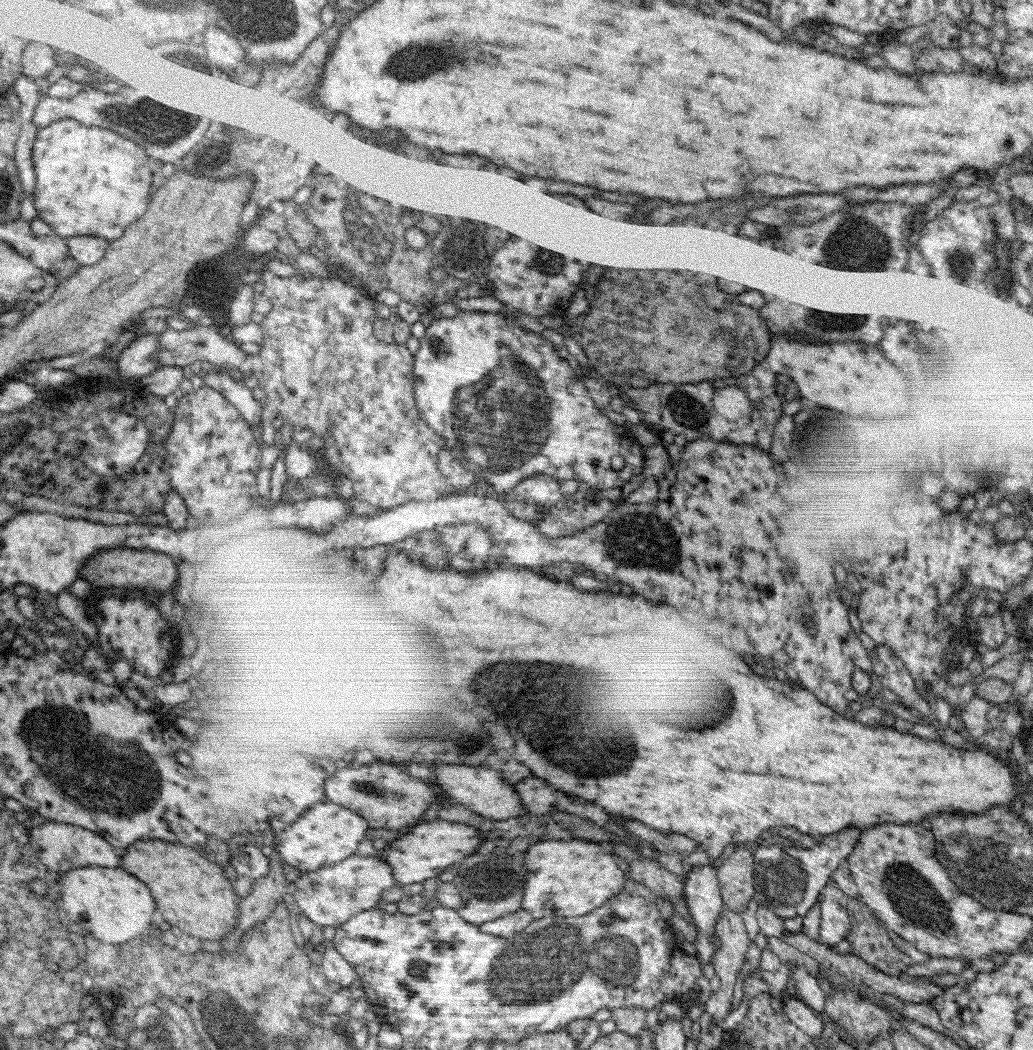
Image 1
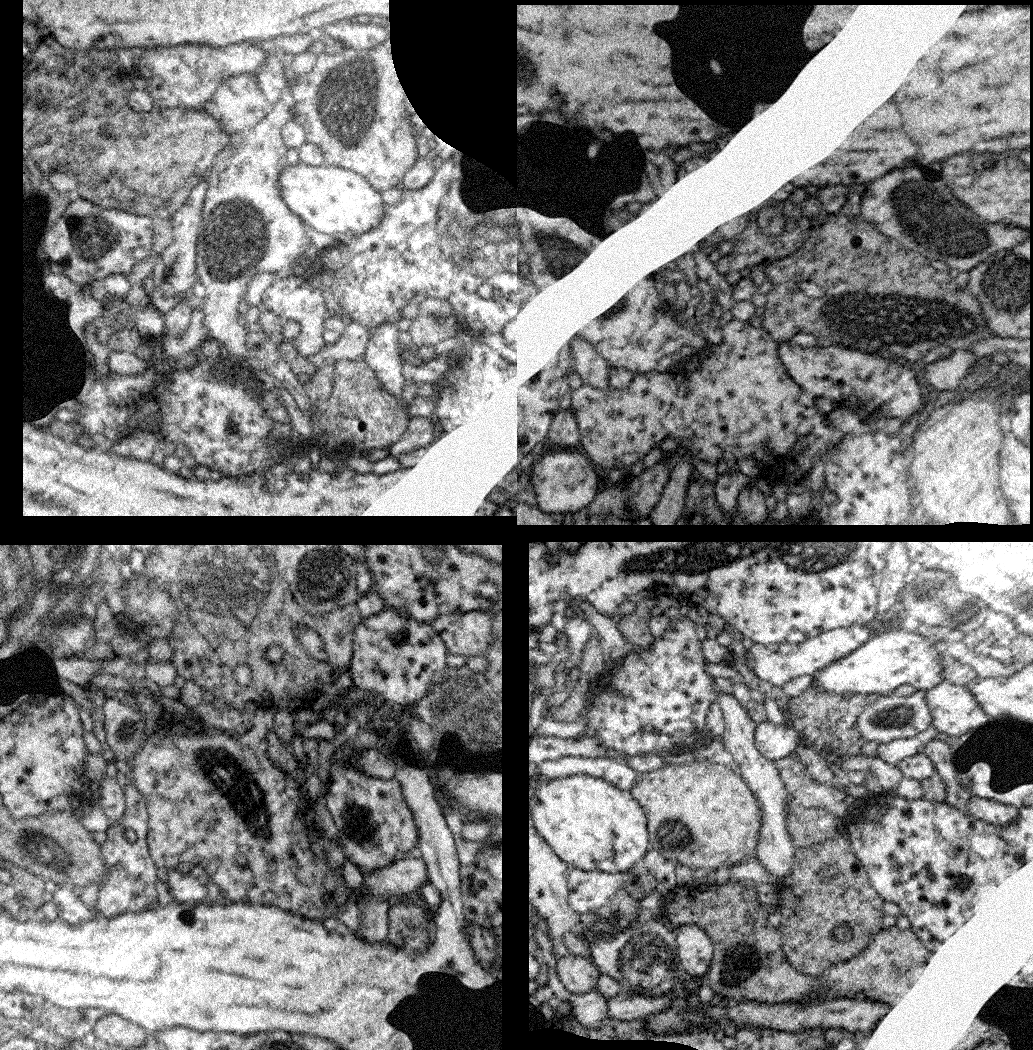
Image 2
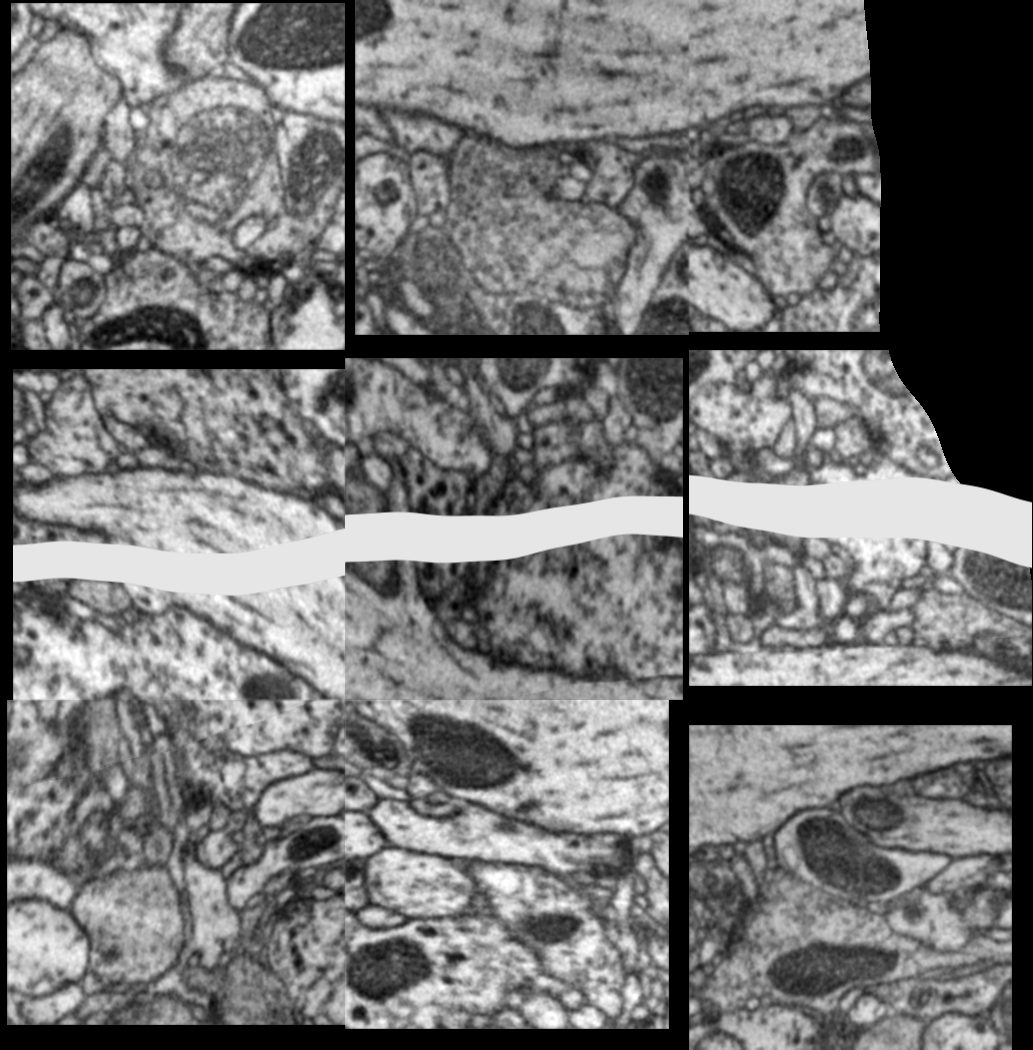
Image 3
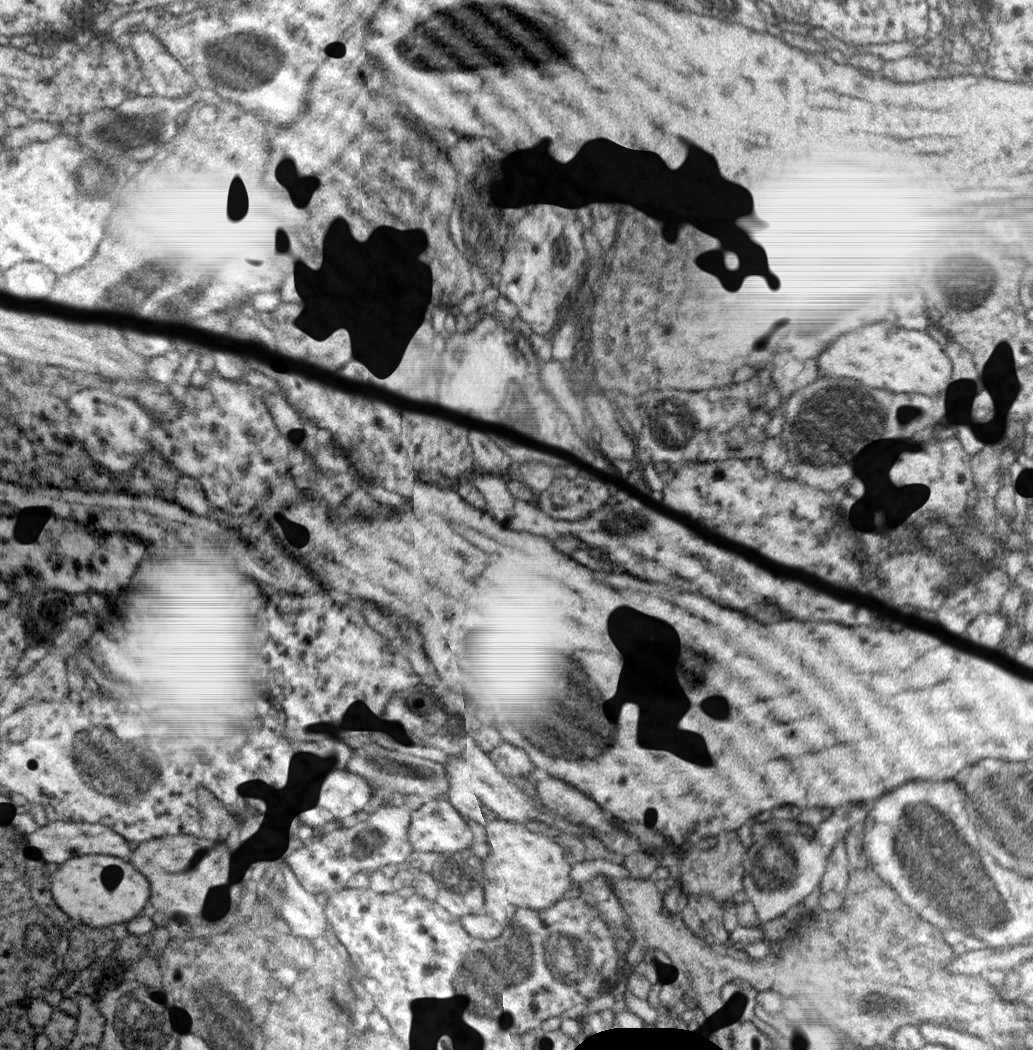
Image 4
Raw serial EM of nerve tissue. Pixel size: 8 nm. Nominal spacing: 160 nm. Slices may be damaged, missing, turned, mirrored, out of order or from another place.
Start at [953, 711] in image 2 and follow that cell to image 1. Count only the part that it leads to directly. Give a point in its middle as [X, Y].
[432, 846]

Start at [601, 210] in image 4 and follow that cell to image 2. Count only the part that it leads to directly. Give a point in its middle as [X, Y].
[463, 633]

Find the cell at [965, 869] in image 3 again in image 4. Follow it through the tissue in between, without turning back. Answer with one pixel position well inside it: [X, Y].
[975, 962]

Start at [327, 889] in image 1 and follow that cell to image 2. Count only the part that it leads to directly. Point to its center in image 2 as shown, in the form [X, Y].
[887, 719]

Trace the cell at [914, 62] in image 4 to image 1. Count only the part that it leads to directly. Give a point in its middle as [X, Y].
[932, 60]

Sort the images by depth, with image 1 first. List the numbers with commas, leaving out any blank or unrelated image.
1, 4, 3, 2

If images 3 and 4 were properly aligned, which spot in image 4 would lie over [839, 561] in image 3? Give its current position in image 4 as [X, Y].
[1020, 573]

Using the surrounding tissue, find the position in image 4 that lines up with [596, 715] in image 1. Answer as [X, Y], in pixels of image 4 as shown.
[562, 693]

